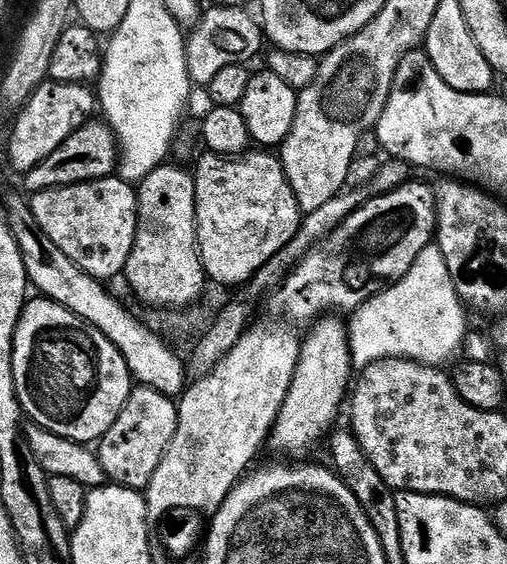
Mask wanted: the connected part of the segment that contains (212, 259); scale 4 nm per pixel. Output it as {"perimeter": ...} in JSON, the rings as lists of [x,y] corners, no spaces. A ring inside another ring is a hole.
{"perimeter":[[[210,151],[204,152],[204,157],[200,159],[199,166],[193,169],[195,179],[195,226],[197,227],[197,239],[199,240],[199,258],[203,260],[203,272],[208,278],[211,277],[219,285],[239,285],[242,281],[250,282],[256,273],[261,271],[261,267],[265,267],[265,263],[273,260],[277,254],[285,248],[285,246],[294,239],[301,224],[301,214],[299,212],[299,204],[297,203],[297,195],[293,195],[293,187],[289,183],[289,179],[283,170],[283,162],[278,156],[275,157],[271,151],[248,151],[241,153],[235,157],[222,157],[220,153]]]}

